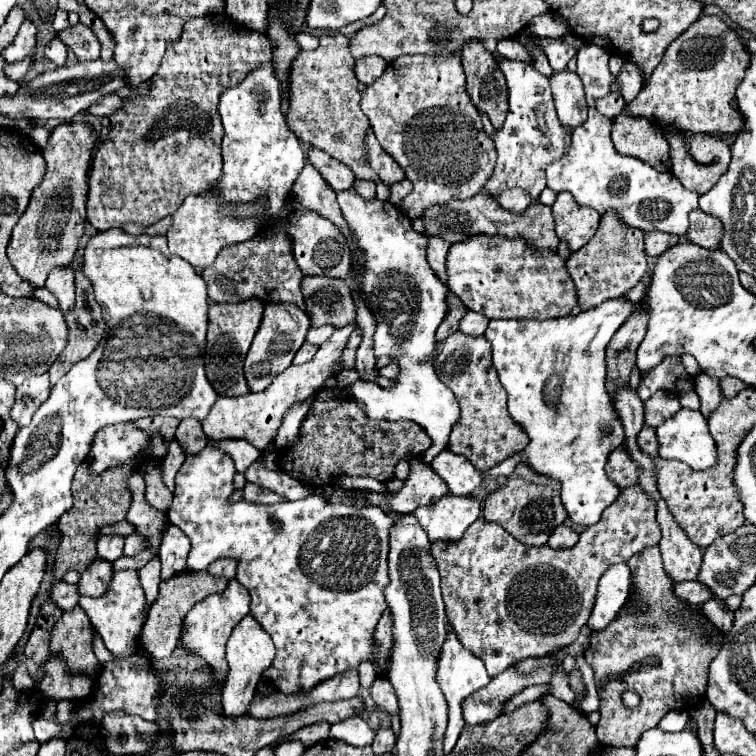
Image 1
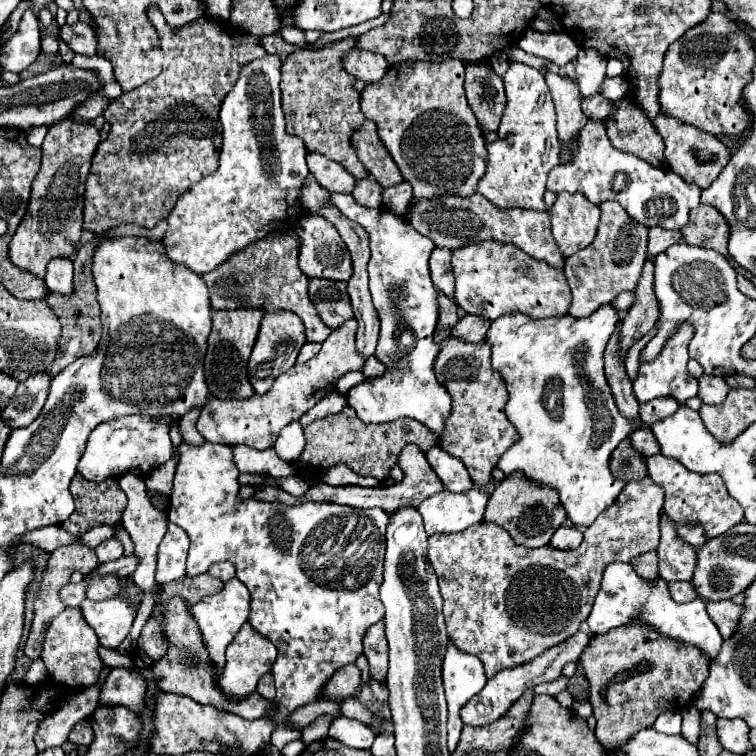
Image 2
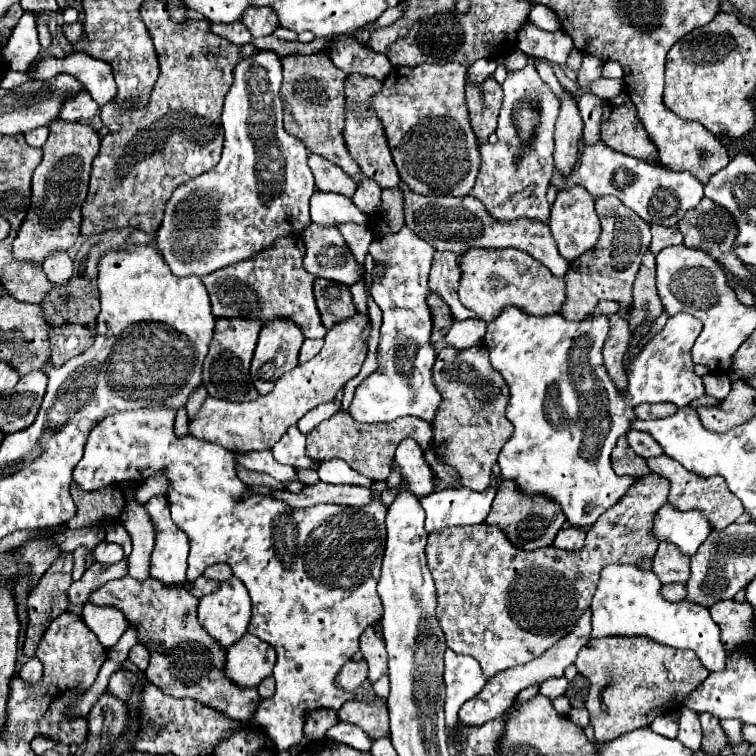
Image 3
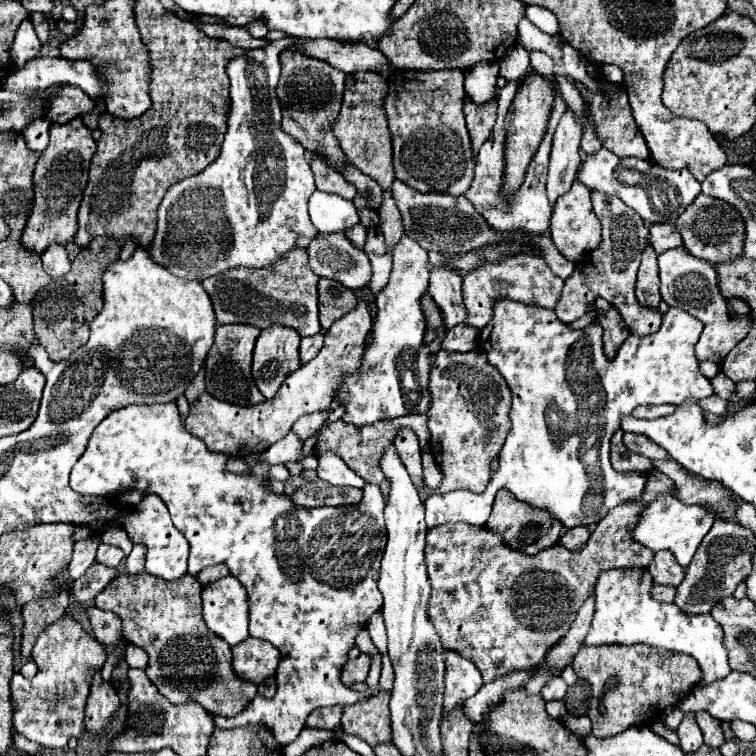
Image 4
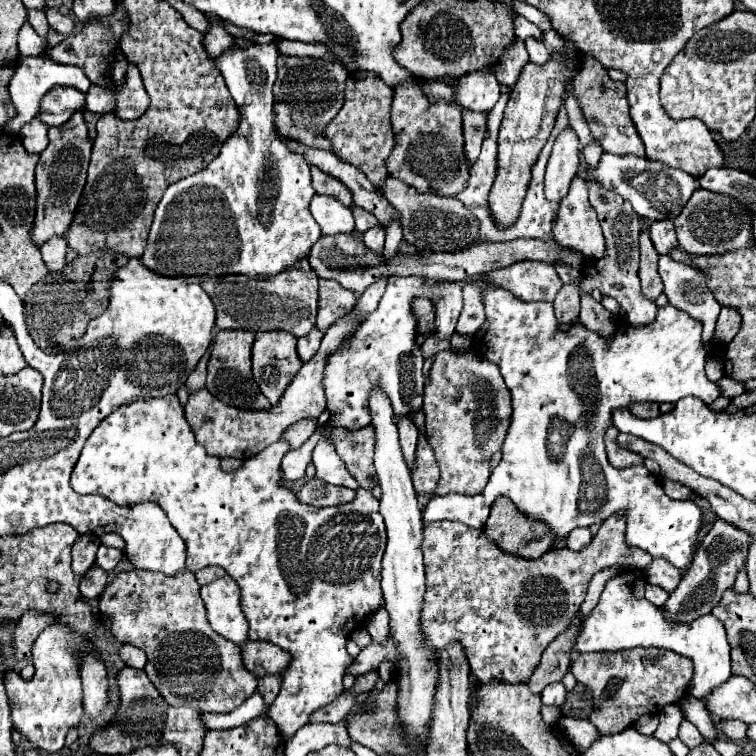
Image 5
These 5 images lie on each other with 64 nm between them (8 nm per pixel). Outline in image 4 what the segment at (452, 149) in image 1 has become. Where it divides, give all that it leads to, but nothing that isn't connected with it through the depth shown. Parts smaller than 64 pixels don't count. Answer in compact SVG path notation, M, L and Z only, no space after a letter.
M446 68L436 72L394 70L388 78L384 112L394 144L396 178L418 192L464 194L474 176L476 156L464 120L464 72Z

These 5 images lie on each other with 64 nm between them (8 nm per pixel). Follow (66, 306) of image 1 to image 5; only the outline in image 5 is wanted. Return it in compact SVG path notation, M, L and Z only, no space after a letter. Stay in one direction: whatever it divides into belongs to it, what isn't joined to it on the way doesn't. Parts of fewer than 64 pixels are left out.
M54 236L40 246L42 260L50 272L60 272L60 268L66 268L66 248L68 244L62 236Z

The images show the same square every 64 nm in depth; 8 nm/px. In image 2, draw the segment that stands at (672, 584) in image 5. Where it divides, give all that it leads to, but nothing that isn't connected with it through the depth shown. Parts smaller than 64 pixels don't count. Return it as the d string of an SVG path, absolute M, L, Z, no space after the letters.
M662 510L660 514L660 544L658 544L658 568L660 578L666 582L692 580L696 568L696 548L688 548L680 536L676 536L676 524Z

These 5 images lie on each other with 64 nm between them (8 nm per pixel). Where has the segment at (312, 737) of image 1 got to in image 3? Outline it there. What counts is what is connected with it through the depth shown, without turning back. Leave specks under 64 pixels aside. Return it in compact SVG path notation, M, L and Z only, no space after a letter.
M328 708L314 710L306 720L306 738L320 740L326 736L326 730L338 722L338 714Z

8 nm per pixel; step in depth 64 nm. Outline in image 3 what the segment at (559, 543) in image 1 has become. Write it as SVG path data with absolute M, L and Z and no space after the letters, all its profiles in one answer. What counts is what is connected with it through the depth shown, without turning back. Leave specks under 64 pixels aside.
M566 526L556 534L554 546L562 548L562 550L580 550L584 546L584 538L586 538L586 530L584 528Z

